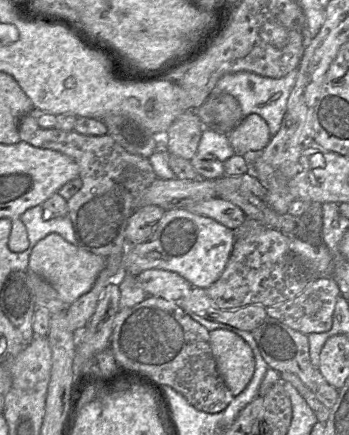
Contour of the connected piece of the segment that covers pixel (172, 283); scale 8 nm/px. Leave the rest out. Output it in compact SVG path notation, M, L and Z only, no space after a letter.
M147 269L137 275L136 280L148 296L168 301L178 301L192 289L192 285L178 273L162 269Z

